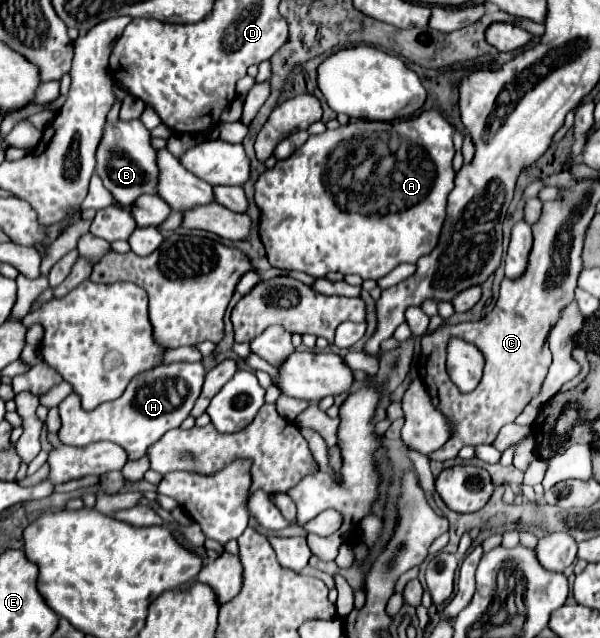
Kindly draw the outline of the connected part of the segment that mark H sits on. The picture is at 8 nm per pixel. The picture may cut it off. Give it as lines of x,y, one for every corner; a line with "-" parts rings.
170,363
170,365
158,365
150,371
138,373
134,377
126,391
114,399
98,405
92,411
82,409
78,395
68,395
58,407
60,407
61,427
58,437
64,445
70,447
86,447
98,441
110,441
120,445
128,461
136,461
146,455
146,451
162,439
162,435
170,429
176,429
182,425
182,421
190,415
202,383
204,383
204,367
202,363

